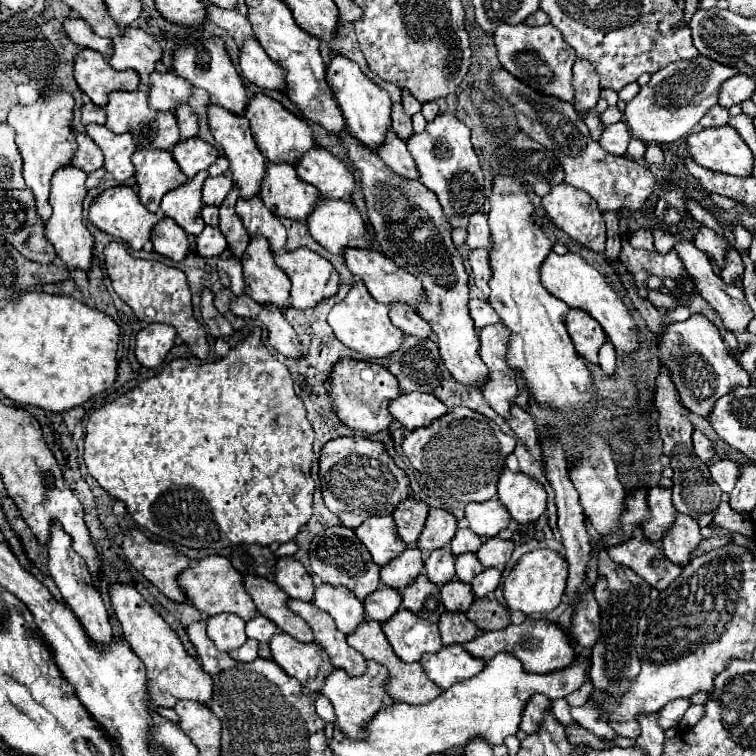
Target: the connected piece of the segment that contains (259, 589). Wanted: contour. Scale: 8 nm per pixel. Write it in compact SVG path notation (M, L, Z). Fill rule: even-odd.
M244 575L244 587L246 587L246 593L252 597L258 613L274 621L280 631L304 643L314 641L314 635L308 623L286 607L288 595L274 581L256 577L256 575Z

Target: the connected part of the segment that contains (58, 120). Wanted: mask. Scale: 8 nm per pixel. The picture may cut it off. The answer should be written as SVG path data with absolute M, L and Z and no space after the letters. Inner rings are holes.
M48 91L42 101L36 101L30 107L14 105L12 111L8 113L8 125L12 125L12 129L16 131L16 145L20 149L22 161L24 161L22 175L26 179L26 185L32 189L32 193L36 197L36 213L40 215L44 225L52 215L52 207L48 203L52 175L58 169L70 165L70 159L78 147L74 141L72 127L70 127L72 107L74 107L72 95L68 95L64 91L58 91L58 93Z

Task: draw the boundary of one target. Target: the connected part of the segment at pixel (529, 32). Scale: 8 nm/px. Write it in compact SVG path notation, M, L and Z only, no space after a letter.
M502 23L494 31L494 45L498 49L500 65L510 71L514 77L518 77L528 87L554 95L564 101L572 101L574 89L572 89L572 65L576 61L576 53L568 43L560 37L560 31L556 27L540 25L540 27L528 27L524 23L520 25L508 25Z

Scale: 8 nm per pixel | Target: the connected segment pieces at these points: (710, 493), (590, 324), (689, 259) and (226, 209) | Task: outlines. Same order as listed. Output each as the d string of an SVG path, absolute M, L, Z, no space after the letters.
M662 367L660 375L656 379L656 407L660 409L660 437L664 441L664 455L670 457L670 467L674 469L674 487L672 487L672 503L676 511L690 515L696 519L700 527L706 527L712 523L712 515L716 515L716 507L720 505L720 487L716 487L716 481L710 477L708 465L702 463L692 449L692 423L688 421L688 411L680 405L678 393L674 389L674 383L670 381L668 371Z
M570 309L566 315L566 329L576 351L590 363L598 363L598 349L606 341L604 329L586 311Z
M682 239L674 245L674 251L678 251L682 263L684 263L684 269L690 273L692 281L694 281L694 287L696 291L714 307L714 311L722 317L722 323L728 331L746 331L748 327L748 321L754 317L752 309L748 307L748 301L744 297L744 291L740 287L734 287L734 285L728 285L722 281L720 275L714 273L712 269L712 263L710 263L710 257L704 255L704 251L700 251L698 247L694 247L694 243L690 239Z
M234 185L234 189L228 193L228 199L224 199L224 203L220 205L220 231L224 233L232 255L242 257L242 253L250 241L250 235L244 231L240 217L234 213L234 203L238 199L238 191L240 191L238 185Z

